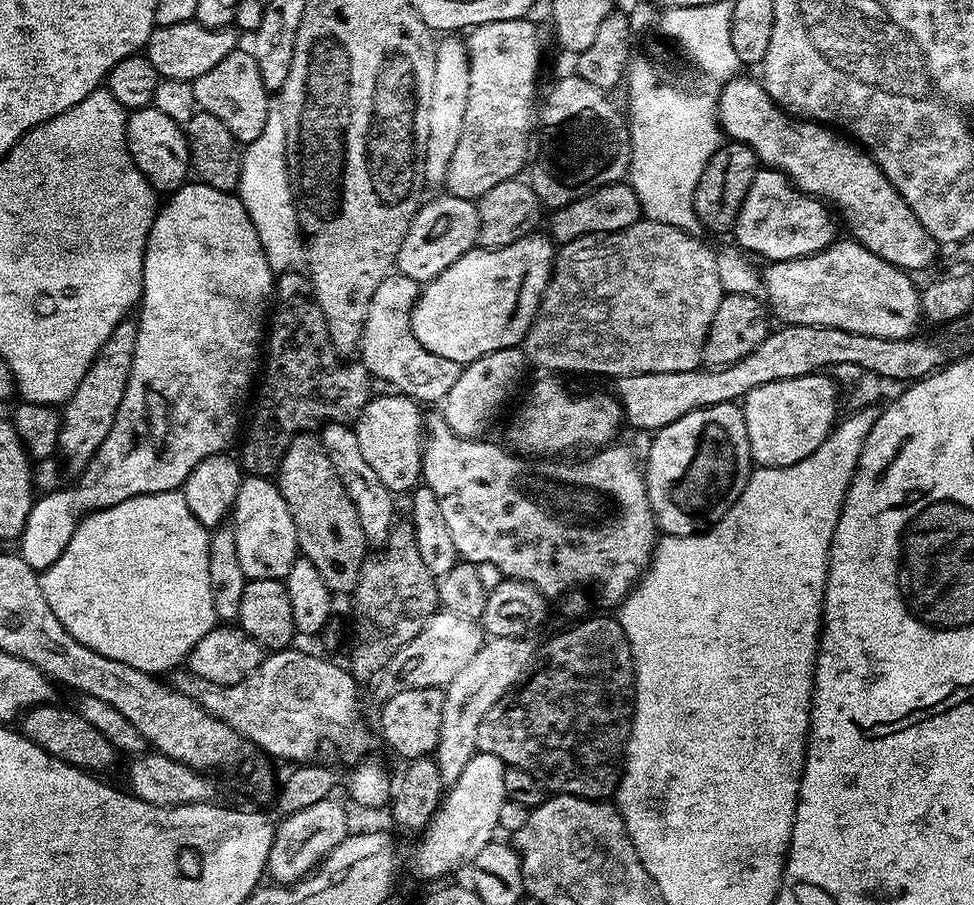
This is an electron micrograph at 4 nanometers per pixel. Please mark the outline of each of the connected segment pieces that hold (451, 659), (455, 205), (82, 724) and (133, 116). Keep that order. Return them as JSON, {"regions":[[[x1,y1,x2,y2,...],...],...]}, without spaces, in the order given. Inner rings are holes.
{"regions":[[[437,610,435,614,386,662,380,671,378,683,384,694,410,690,411,688,439,688,443,689,474,654,484,645,486,633,475,620,458,618,458,614,450,614]],[[451,194,443,195,436,196,433,200,425,199,417,208,396,255,395,271,401,272,406,278,414,278,421,286,438,278,446,266,458,262,462,254,477,247,480,238,476,201]],[[56,702,29,708,19,721,19,731,30,742,34,742,34,746,46,750,46,754,55,760,83,768,89,774,104,774,100,772,106,771,118,759,116,748,106,742,106,738,102,738,102,734,98,734,98,730,94,730,94,726,90,726,90,722,86,722,86,718,82,718,79,712,68,708,59,708]],[[154,107,138,108,128,112,126,147,138,170,157,193,177,192,190,176,188,137,185,129,174,118]]]}

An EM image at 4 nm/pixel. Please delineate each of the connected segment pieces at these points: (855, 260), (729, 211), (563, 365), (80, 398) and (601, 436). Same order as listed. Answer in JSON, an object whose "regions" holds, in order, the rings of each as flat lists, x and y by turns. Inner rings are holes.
{"regions":[[[843,238,837,239,835,242,823,248,821,252,815,252,809,256,805,256,802,260,773,260,765,263,762,268,762,279,764,282,764,296,766,297,767,307,770,309,771,315,780,319,781,325,789,324,805,324,806,326,818,326,819,328,837,328,838,330,846,330,854,334,866,334,874,338,910,338,917,335,921,331,922,325,922,309,920,306,920,294,917,285,912,285,913,277,904,269,894,266,890,262,886,262,878,254,874,254,870,250,866,250,866,246,862,246,854,239]],[[736,140,721,143,710,162,706,162,706,170,702,170,702,178,698,178,698,186,690,194,692,208,696,211,701,226,712,232,731,233,742,210,742,202,750,190,750,182,754,182,757,171,758,161,750,146]],[[642,218,621,232,584,236,563,245,556,253,552,277,534,322,524,335,522,349,527,363,532,368,545,368,548,374,589,372,611,378,701,367,714,310,726,295,722,271,710,245,672,224,667,219]],[[125,318,121,324,114,326,110,338,102,342,102,350,98,350,90,370,82,374,82,382,78,382,74,394,63,405,58,456,63,467,67,471,69,468,72,474,83,472,90,458,94,458,98,446,106,442,110,426,114,426,118,406,122,406,122,397,126,395,126,386,130,382,130,370,134,366,134,346,138,338,136,325,135,319]],[[544,378,548,380,540,380,537,382,536,385,533,386,532,389,528,392,528,397,525,398,524,401,520,404,520,409,517,410,516,413,512,416,512,421,508,424,508,440,506,439,506,444,511,451,525,457,525,458,560,458,563,457,565,454,572,454,572,453,564,453,564,452,572,452,575,448,592,448,588,450,599,450,615,441,617,439,616,431,619,430,620,424,622,425,622,413,617,407,615,403,611,399,610,401,607,400,604,396,595,396,594,393,588,392,585,396,571,396,570,393,567,392,566,389,563,388,562,385,559,384,559,379,556,378]]]}

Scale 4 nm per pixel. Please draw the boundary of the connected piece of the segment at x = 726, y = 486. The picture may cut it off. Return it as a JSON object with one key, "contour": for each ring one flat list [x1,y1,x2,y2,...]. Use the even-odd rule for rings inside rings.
{"contour":[[733,402,699,408,670,422,653,436,656,437,648,448,648,468,646,464,643,473,650,506,656,515,657,529,670,536,694,536,697,532,705,531,722,519,726,510,730,510,746,486,748,473,754,468,743,407]]}

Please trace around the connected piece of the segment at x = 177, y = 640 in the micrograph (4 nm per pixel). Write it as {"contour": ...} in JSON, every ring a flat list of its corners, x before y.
{"contour":[[183,491,156,492,152,496,135,496,113,508,93,512,81,520,74,538,70,538,70,546,66,546,62,558,58,558,58,562,54,562,54,566,50,566,45,572,39,573,42,594,46,598,46,602,50,602,50,610,54,610,58,622,62,622,62,626,66,626,66,630,71,636,78,638,78,642,90,646,90,650,94,650,106,658,126,662,126,666,134,666,134,670,153,674,168,671,171,673,187,661,188,653,192,651,192,648,198,646,198,642,202,642,202,638,206,638,208,631,217,627,218,624,214,602,210,598,209,535,209,529,202,527,198,518,194,518,194,514,190,514,190,506,186,506]]}

